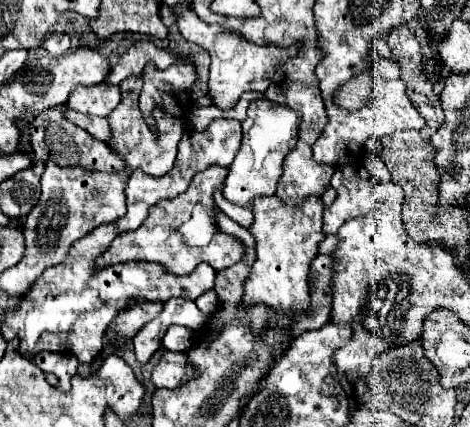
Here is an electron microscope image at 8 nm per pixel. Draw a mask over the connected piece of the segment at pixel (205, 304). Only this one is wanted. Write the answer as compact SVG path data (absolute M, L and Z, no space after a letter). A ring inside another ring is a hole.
M214 289L208 290L195 300L199 310L205 315L211 315L217 310L217 296Z

